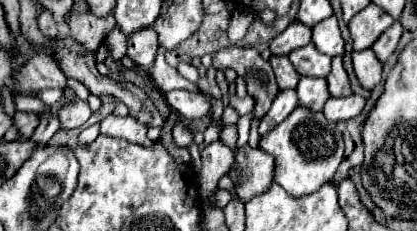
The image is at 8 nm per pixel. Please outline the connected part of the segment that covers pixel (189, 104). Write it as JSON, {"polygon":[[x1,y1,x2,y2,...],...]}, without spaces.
{"polygon":[[175,89,175,91,169,91,165,97,167,97,167,103,181,117,187,117,187,119,199,119,211,111,211,97,201,91,193,93,185,89]]}

